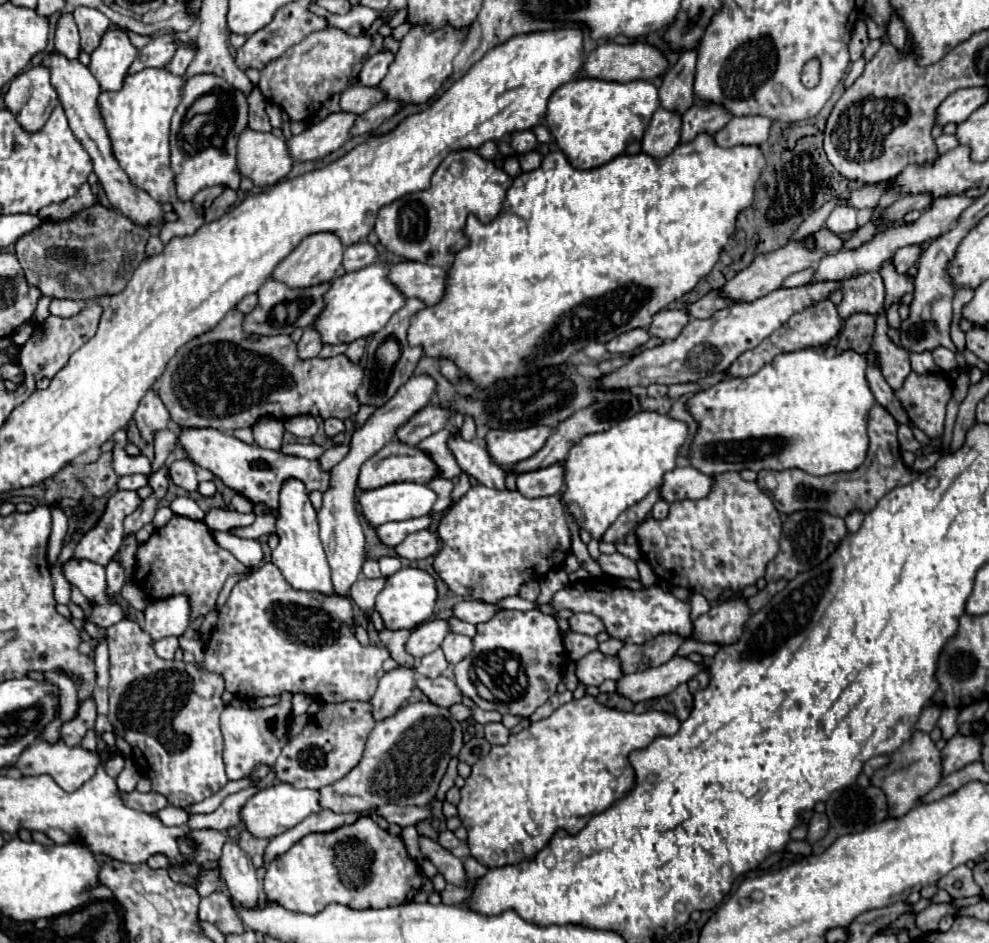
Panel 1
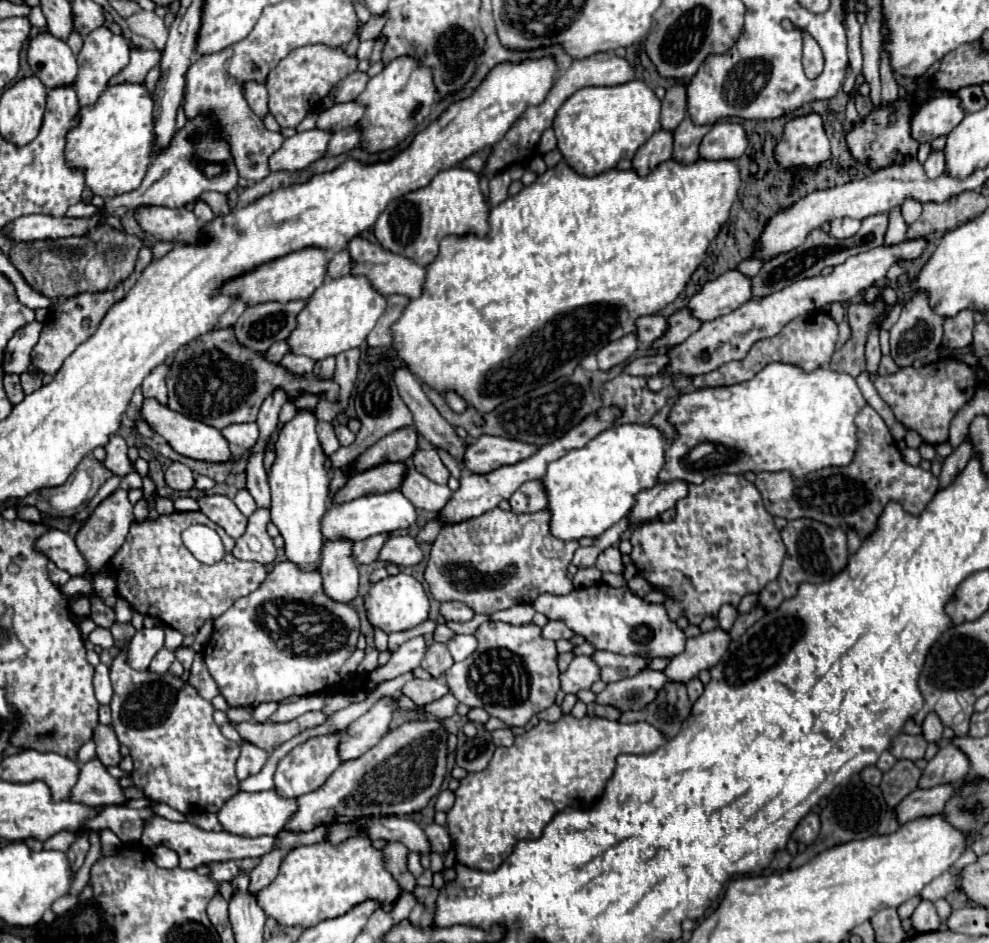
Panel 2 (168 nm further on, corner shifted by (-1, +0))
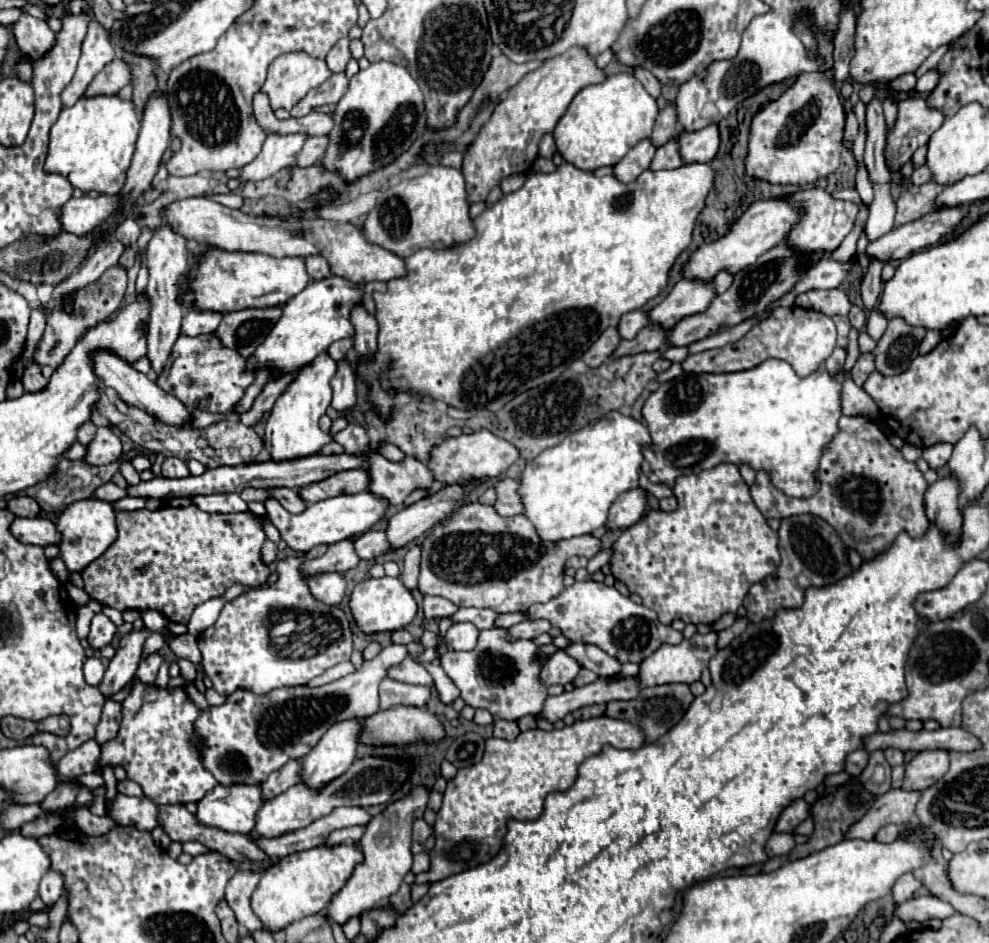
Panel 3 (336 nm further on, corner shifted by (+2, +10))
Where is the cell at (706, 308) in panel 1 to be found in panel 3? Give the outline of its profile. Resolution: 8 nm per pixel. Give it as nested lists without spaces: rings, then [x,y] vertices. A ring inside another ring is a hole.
[[[651,324],[651,326],[645,326],[645,330],[641,330],[641,334],[637,334],[633,340],[621,340],[621,346],[617,346],[617,350],[613,352],[613,358],[661,350],[665,348],[665,344],[667,344],[667,332],[657,324]]]

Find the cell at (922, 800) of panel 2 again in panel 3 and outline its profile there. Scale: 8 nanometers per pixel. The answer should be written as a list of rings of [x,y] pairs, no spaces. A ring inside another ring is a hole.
[[[905,790],[885,792],[873,802],[873,806],[869,808],[869,814],[865,814],[861,822],[853,824],[853,830],[849,830],[845,838],[873,840],[881,826],[887,826],[887,824],[897,824],[899,828],[905,826],[915,816],[915,804],[919,796],[921,796],[919,792],[905,792]]]

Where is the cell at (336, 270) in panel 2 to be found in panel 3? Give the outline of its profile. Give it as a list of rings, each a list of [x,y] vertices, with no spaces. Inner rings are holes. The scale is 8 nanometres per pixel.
[[[307,256],[305,258],[305,270],[311,280],[321,280],[331,276],[331,268],[323,256]]]

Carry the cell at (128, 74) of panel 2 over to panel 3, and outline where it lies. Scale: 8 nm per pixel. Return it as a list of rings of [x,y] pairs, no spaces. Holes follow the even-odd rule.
[[[123,60],[109,62],[87,86],[85,98],[93,98],[93,94],[117,94],[131,80],[131,70]]]

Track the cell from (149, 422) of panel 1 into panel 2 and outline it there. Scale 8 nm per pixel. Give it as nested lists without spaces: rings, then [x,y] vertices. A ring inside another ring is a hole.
[[[162,364],[162,366],[152,370],[144,378],[144,382],[142,382],[142,394],[144,394],[144,398],[154,398],[160,404],[166,404],[166,382],[164,382],[166,374],[168,374],[168,366]]]

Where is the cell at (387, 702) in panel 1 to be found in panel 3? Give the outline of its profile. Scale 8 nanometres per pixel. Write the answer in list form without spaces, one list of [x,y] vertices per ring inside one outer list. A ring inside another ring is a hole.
[[[345,720],[333,724],[319,744],[303,758],[305,770],[301,770],[301,782],[311,790],[321,790],[325,782],[333,782],[345,774],[357,754],[357,740],[361,732],[361,720]]]

